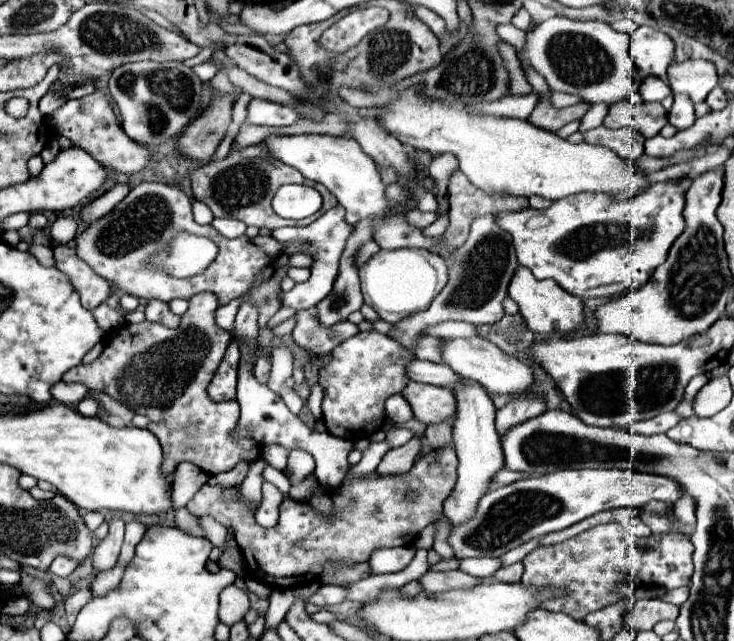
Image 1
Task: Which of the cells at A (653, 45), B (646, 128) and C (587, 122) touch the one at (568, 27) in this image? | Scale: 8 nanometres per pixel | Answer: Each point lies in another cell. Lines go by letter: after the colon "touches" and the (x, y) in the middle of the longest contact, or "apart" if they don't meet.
A: touches (632, 59)
B: touches (618, 101)
C: touches (600, 102)

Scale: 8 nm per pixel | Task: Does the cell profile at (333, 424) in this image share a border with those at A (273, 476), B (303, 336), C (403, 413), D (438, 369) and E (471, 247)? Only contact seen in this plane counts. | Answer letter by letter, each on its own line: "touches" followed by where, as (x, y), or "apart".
A: apart
B: touches (345, 340)
C: touches (386, 401)
D: touches (406, 369)
E: touches (399, 343)

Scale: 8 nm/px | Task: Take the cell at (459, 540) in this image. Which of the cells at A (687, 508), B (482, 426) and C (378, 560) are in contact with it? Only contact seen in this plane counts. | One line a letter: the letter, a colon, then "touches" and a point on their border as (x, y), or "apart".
A: touches (677, 498)
B: touches (475, 510)
C: apart

